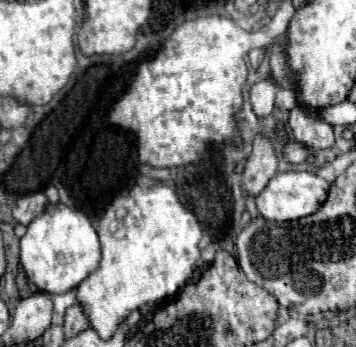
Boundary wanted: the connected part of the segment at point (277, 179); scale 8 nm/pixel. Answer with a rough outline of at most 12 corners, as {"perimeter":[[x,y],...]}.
{"perimeter":[[308,171],[276,173],[256,195],[264,219],[318,211],[328,181]]}

